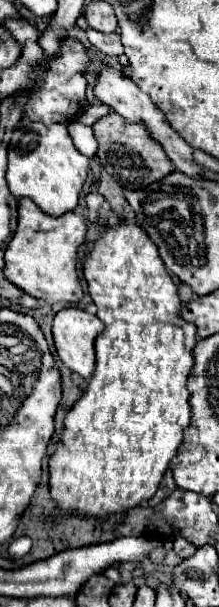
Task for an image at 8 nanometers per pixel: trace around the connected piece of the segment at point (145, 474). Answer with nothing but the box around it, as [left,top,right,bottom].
[49,223,197,517]

